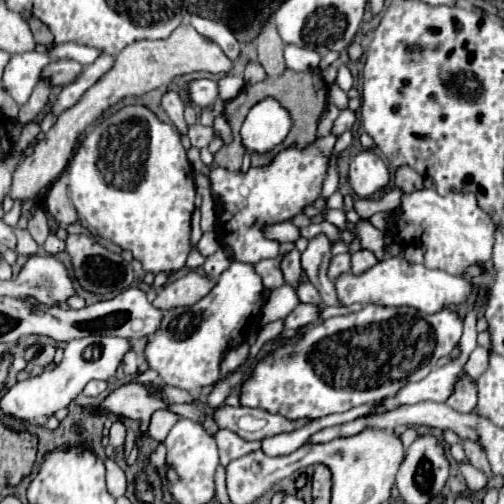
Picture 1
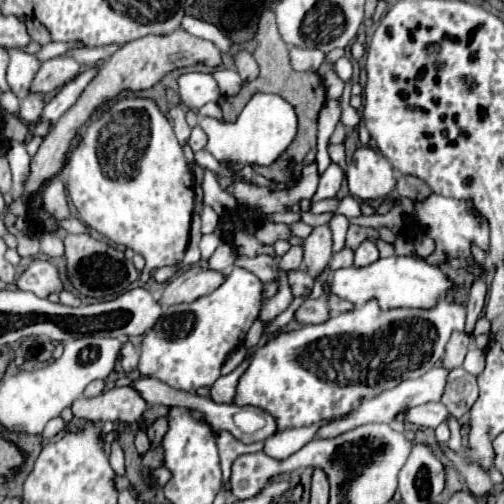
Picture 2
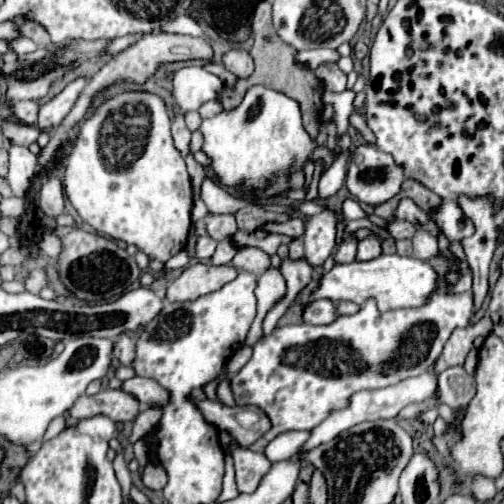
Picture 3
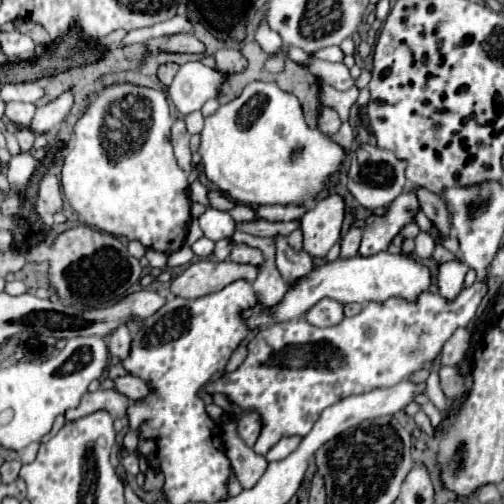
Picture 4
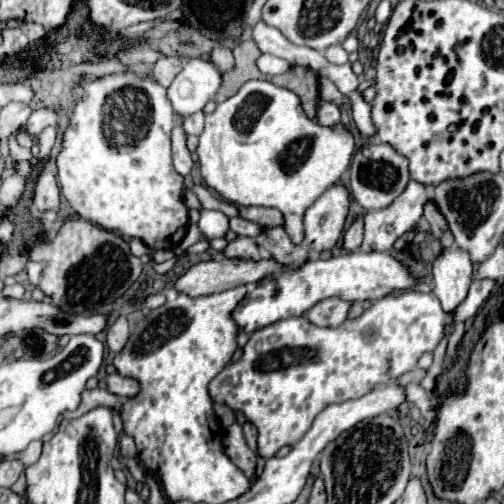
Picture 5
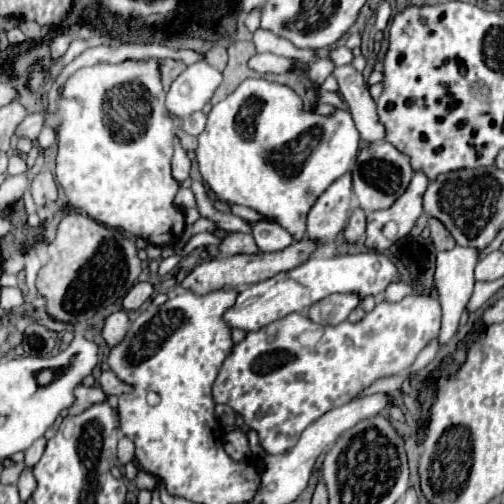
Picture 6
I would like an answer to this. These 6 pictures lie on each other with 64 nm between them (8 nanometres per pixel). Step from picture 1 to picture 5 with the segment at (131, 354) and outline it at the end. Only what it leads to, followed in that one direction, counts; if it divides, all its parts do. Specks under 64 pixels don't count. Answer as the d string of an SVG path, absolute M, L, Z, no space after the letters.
M118 316L106 330L106 342L108 342L108 348L116 354L120 352L120 348L124 348L126 340L128 340L128 334L130 334L130 328L128 328L128 320L124 316Z

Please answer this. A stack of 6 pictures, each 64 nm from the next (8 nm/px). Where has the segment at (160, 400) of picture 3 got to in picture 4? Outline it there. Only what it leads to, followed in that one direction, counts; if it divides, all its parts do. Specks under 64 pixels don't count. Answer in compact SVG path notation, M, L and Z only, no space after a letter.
M132 374L114 378L114 390L120 392L120 394L124 394L130 400L142 400L150 392L148 386L144 384L144 380L140 380L140 378L132 376Z

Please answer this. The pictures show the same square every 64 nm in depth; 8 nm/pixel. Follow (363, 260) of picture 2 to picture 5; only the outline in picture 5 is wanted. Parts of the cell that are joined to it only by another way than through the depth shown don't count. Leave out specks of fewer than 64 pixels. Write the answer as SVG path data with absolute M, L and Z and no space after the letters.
M412 180L406 190L382 210L364 214L364 242L360 250L390 250L394 242L412 230L422 218L428 188Z

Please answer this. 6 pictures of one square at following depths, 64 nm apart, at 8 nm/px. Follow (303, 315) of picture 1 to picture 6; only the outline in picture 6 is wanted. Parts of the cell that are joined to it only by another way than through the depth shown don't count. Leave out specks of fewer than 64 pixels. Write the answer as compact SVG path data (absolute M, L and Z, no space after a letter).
M354 292L350 294L332 294L326 296L324 300L318 300L316 304L310 306L308 316L312 322L320 326L336 326L348 318L348 314L360 306L362 298Z

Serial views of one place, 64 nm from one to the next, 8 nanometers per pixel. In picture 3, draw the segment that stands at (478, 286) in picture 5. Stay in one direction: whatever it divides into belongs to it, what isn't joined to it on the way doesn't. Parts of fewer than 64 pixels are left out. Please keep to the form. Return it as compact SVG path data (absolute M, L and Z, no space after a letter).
M434 292L418 308L398 308L398 310L378 312L376 302L368 300L356 314L338 316L332 324L326 326L310 326L304 322L276 326L272 334L262 336L252 346L254 352L252 358L246 362L246 366L238 374L228 376L236 404L238 406L252 404L264 408L266 416L272 422L272 428L250 448L254 452L264 452L268 442L272 442L282 432L312 430L316 424L320 424L320 420L324 420L324 416L328 416L332 408L344 408L352 392L384 388L384 386L398 384L400 380L406 380L410 376L424 374L430 366L436 364L452 330L458 326L468 326L472 314L474 314L472 292L464 292L464 294Z

